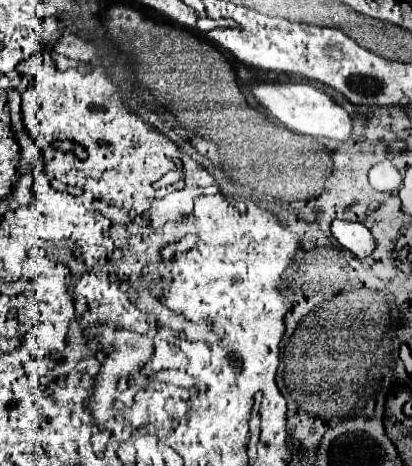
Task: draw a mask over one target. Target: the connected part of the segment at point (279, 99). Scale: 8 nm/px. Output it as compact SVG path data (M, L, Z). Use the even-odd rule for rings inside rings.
M258 83L252 87L252 93L266 107L266 111L290 131L310 137L328 137L340 143L348 141L352 135L350 115L330 95L308 83Z

